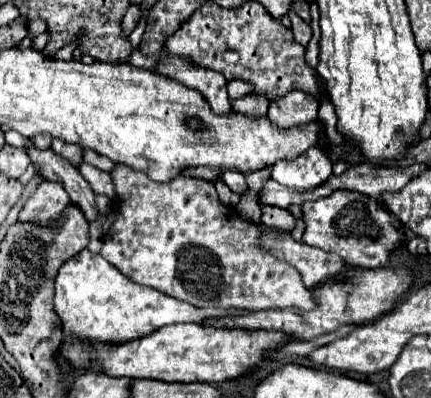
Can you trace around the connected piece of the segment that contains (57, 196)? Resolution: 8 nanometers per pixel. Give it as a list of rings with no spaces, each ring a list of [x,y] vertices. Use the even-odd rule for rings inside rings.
[[[43,180],[35,194],[25,202],[19,220],[37,220],[41,224],[57,222],[65,206],[69,204],[69,196],[59,182]]]

